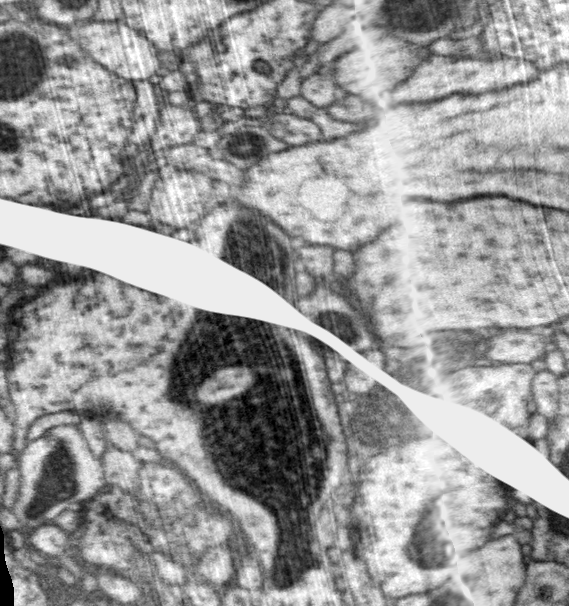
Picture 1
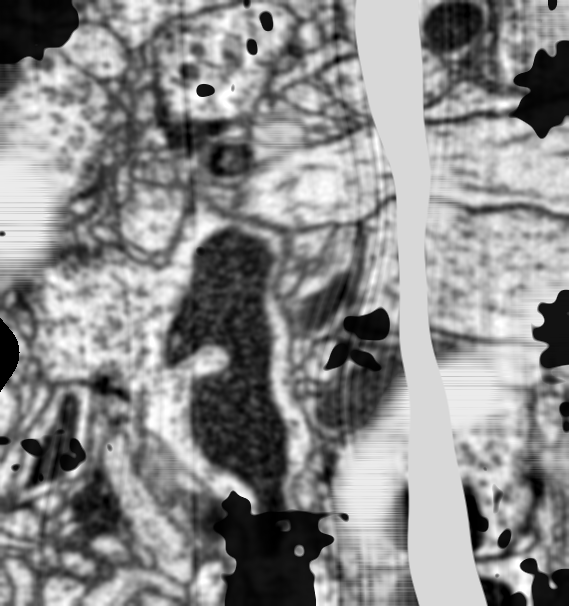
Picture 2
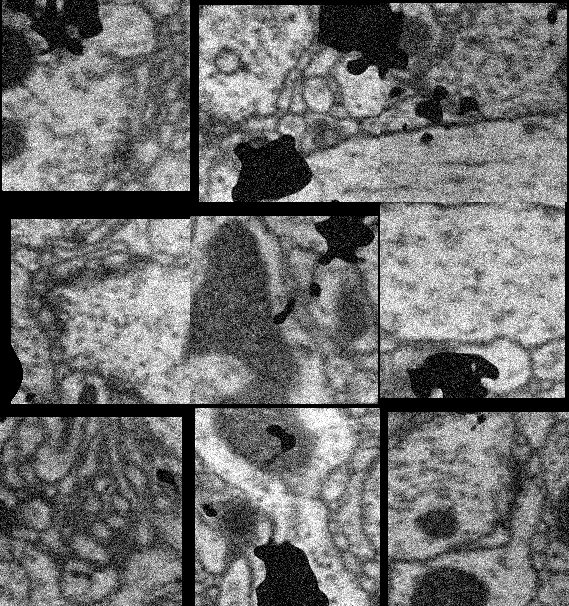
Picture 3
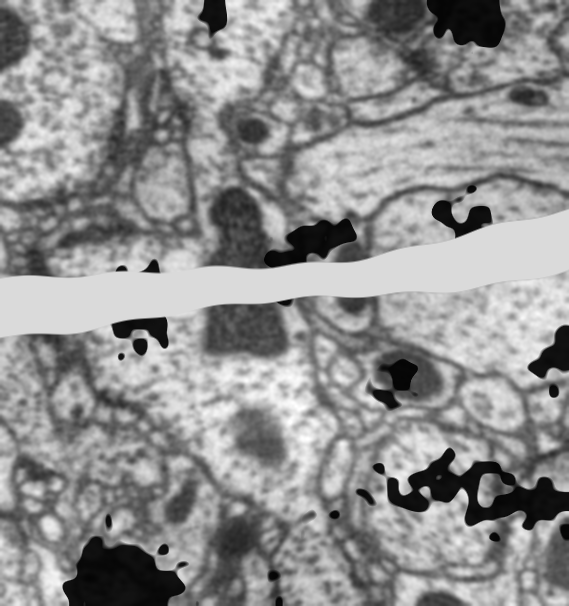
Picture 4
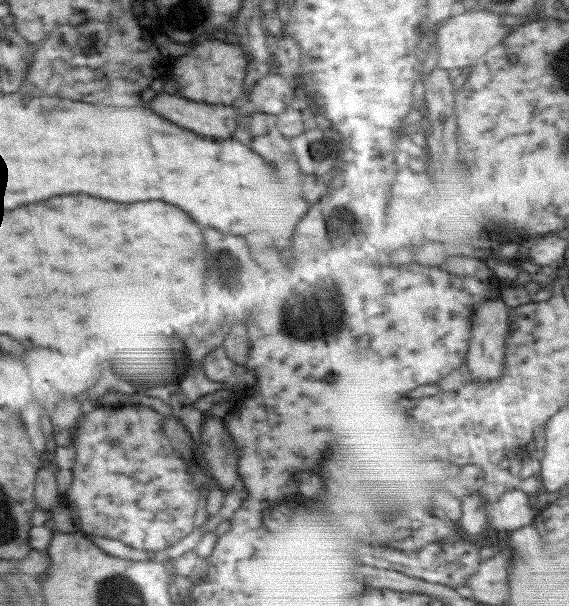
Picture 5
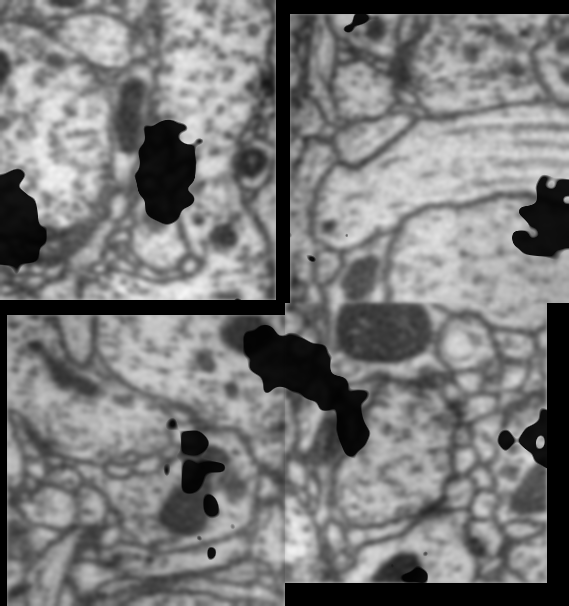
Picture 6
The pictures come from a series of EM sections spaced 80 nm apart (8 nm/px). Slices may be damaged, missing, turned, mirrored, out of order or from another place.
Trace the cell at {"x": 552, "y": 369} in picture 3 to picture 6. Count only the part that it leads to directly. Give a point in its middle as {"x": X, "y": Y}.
{"x": 518, "y": 347}

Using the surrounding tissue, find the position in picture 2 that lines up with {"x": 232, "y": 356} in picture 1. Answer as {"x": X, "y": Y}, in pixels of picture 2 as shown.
{"x": 215, "y": 333}

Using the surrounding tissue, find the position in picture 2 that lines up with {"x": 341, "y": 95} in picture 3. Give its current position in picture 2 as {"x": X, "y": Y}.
{"x": 335, "y": 97}

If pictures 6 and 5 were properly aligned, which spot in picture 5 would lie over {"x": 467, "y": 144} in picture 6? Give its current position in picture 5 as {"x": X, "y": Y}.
{"x": 111, "y": 136}

